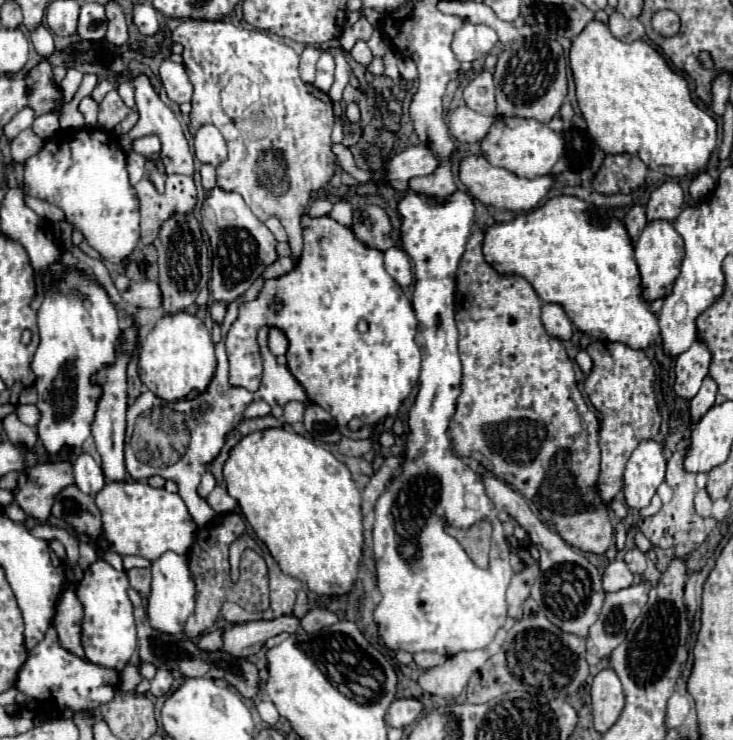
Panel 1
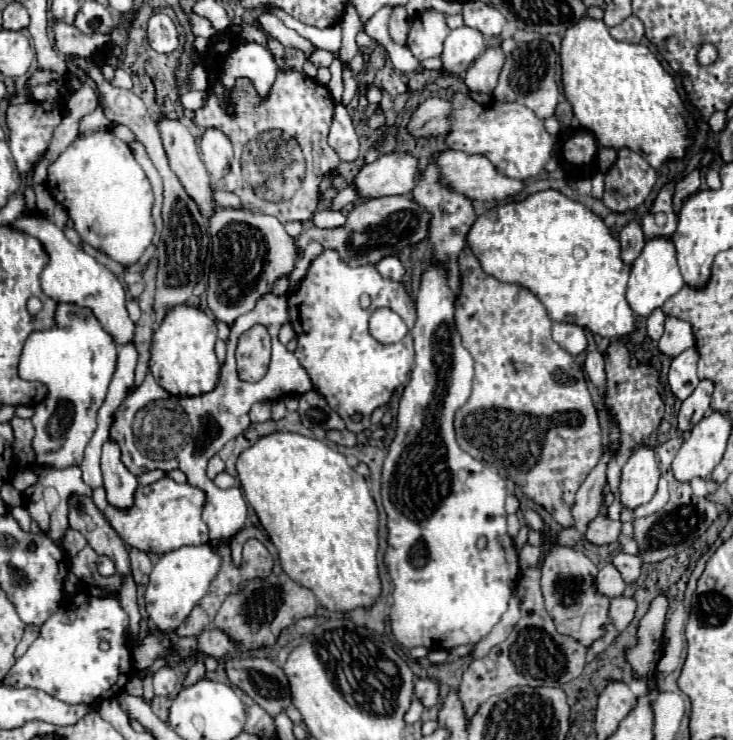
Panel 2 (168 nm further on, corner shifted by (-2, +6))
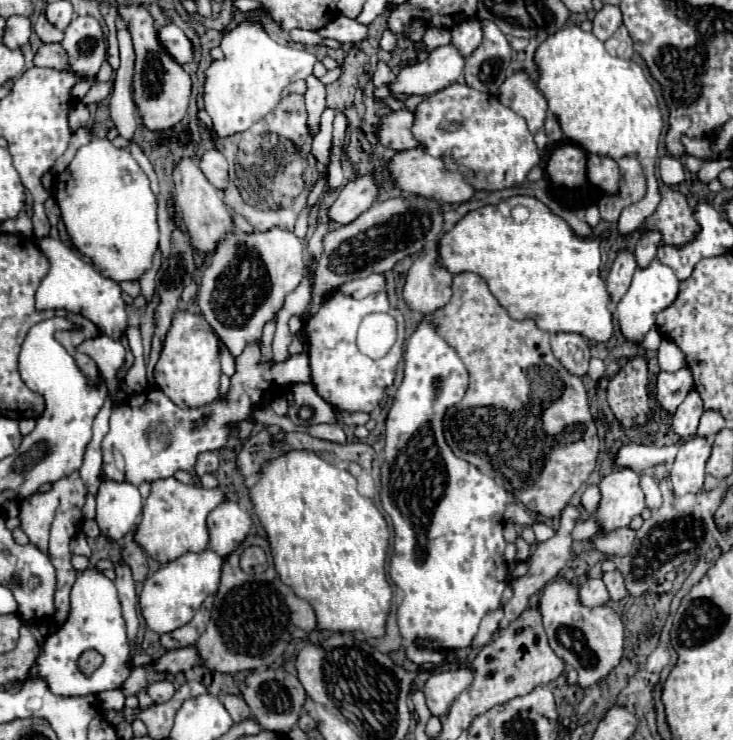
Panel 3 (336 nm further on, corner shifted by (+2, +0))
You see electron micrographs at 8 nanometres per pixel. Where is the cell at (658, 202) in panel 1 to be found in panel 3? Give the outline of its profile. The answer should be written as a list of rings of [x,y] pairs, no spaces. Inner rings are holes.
[[[647,231],[641,235],[637,247],[635,247],[635,261],[637,267],[647,267],[647,263],[651,263],[651,259],[655,259],[657,255],[657,247],[659,247],[659,233],[655,231]]]

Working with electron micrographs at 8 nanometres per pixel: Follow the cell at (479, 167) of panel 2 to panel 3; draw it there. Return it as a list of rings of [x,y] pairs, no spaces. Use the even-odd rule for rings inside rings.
[[[421,147],[395,153],[391,157],[391,161],[387,163],[387,167],[389,167],[393,183],[401,191],[407,191],[407,193],[413,193],[419,197],[427,197],[427,199],[435,199],[439,203],[463,203],[463,201],[469,201],[475,193],[475,189],[465,183],[465,179],[459,171],[453,171],[453,173],[445,171],[443,161],[427,155]]]

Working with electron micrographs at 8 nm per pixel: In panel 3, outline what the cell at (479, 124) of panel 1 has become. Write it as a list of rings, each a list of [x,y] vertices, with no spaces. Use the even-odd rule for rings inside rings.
[[[399,109],[399,111],[391,111],[383,115],[383,119],[379,121],[377,133],[375,133],[379,143],[393,151],[405,151],[405,149],[417,147],[419,143],[415,141],[411,133],[413,119],[415,119],[413,113],[407,109]]]

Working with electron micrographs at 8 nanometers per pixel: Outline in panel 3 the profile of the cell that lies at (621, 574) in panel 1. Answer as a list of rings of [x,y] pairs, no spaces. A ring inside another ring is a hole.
[[[587,579],[579,589],[579,601],[587,607],[599,607],[609,601],[609,593],[601,579]]]

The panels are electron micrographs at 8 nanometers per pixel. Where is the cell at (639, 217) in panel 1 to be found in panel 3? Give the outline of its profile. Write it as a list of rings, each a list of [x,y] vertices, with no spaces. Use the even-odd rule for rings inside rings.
[[[621,251],[607,275],[607,291],[611,295],[611,303],[619,303],[621,297],[627,293],[629,285],[631,285],[631,279],[633,279],[633,273],[637,269],[637,263],[635,263],[635,257],[633,253],[629,251]]]

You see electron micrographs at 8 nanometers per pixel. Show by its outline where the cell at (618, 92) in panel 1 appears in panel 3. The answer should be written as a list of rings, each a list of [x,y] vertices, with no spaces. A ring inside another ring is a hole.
[[[567,25],[555,35],[549,35],[535,51],[535,65],[539,69],[537,89],[547,99],[549,111],[557,117],[567,139],[579,143],[587,153],[611,157],[615,161],[621,157],[635,157],[643,165],[647,197],[641,205],[625,207],[619,217],[619,233],[633,233],[641,219],[653,213],[659,203],[659,195],[651,191],[663,119],[653,87],[647,83],[637,63],[609,55],[603,41],[593,33],[581,31],[577,25]]]

